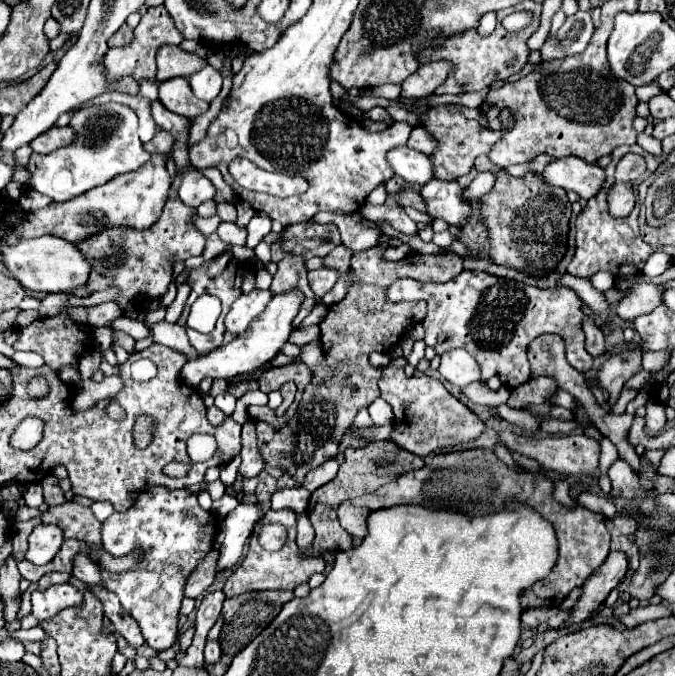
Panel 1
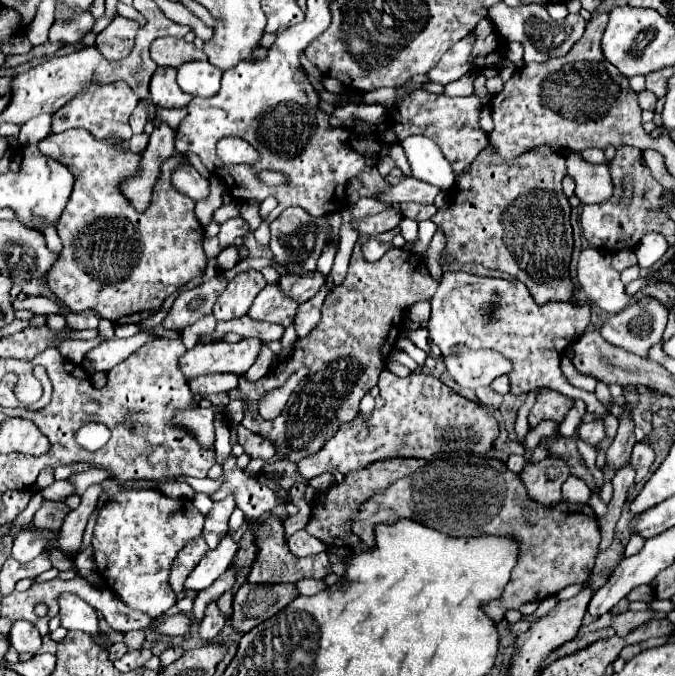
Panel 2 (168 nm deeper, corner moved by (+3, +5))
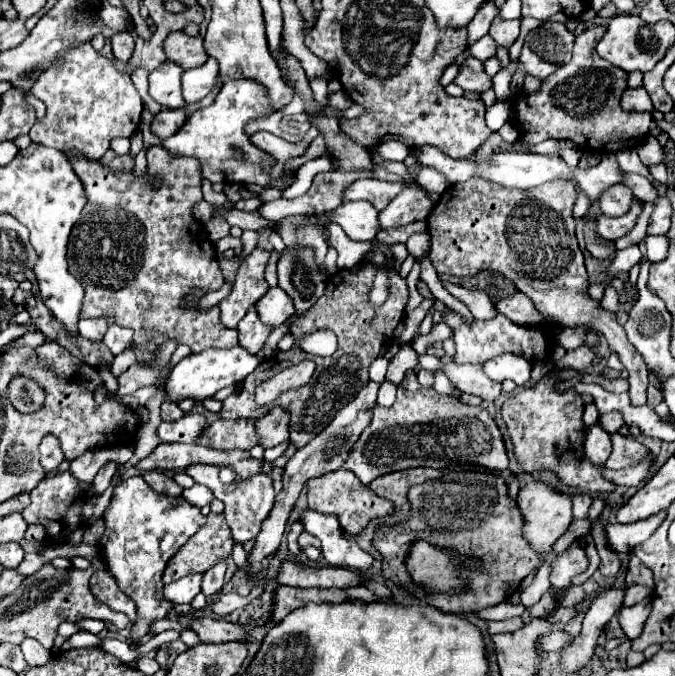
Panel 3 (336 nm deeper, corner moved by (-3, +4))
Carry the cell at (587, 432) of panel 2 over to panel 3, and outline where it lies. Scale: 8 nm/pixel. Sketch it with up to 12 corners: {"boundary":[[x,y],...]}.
{"boundary":[[619,412],[599,416],[599,426],[615,434],[623,426]]}

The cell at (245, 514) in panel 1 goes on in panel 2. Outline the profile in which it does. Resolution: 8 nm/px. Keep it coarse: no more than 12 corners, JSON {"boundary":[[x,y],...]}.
{"boundary":[[231,535],[207,551],[183,583],[185,591],[207,589],[237,553]]}

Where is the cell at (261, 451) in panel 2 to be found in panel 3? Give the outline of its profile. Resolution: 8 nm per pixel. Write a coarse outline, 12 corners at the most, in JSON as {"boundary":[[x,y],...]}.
{"boundary":[[273,408],[255,422],[259,444],[287,442],[289,414]]}

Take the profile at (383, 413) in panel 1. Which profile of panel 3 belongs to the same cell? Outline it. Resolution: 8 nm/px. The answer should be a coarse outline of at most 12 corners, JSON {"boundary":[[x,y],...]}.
{"boundary":[[391,382],[379,386],[377,404],[391,406],[395,402],[397,386]]}

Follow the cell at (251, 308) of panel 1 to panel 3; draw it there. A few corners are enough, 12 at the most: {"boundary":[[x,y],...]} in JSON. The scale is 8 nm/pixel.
{"boundary":[[255,248],[219,302],[223,326],[237,328],[267,292],[269,250]]}

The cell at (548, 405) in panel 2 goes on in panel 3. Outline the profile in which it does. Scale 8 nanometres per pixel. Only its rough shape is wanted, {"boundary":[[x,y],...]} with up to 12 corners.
{"boundary":[[541,380],[503,402],[523,472],[615,484],[583,454],[583,400]]}

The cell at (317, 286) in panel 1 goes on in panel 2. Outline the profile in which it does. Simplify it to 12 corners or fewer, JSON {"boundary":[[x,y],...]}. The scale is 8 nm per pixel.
{"boundary":[[281,275],[277,287],[297,303],[311,299],[325,277]]}

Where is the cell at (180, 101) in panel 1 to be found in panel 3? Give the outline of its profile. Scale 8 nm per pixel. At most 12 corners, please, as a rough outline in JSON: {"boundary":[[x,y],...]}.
{"boundary":[[163,62],[149,74],[149,96],[165,108],[183,108],[177,82],[183,70]]}

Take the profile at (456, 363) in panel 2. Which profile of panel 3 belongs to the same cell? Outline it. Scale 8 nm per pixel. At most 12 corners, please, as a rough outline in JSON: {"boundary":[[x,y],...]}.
{"boundary":[[517,354],[483,364],[493,382],[511,378],[517,386],[531,378],[531,364]]}

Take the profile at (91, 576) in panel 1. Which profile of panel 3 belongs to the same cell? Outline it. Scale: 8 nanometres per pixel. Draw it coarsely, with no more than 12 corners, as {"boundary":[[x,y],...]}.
{"boundary":[[109,462],[93,480],[93,494],[99,496],[109,488],[117,464]]}

